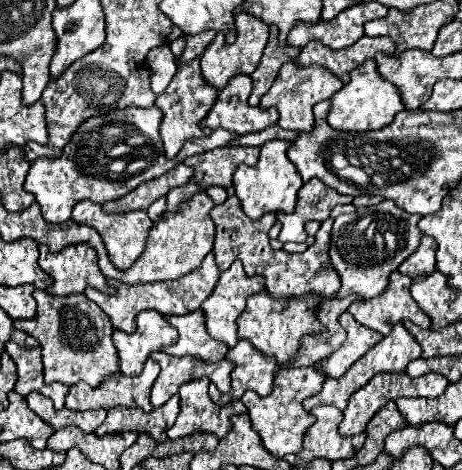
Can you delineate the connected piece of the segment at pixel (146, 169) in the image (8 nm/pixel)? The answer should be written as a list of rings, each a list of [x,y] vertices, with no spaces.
[[[126,108],[116,110],[102,116],[92,116],[82,122],[78,130],[72,134],[70,142],[64,146],[58,158],[38,158],[30,164],[24,188],[30,192],[42,208],[42,216],[48,222],[64,224],[70,220],[72,208],[80,200],[92,200],[96,204],[104,204],[108,200],[122,198],[134,186],[158,178],[184,162],[186,156],[202,154],[214,150],[218,146],[230,146],[232,140],[240,138],[238,134],[230,134],[230,130],[214,130],[206,138],[192,138],[182,146],[176,158],[168,160],[162,150],[160,138],[160,122],[162,112],[152,108]]]

